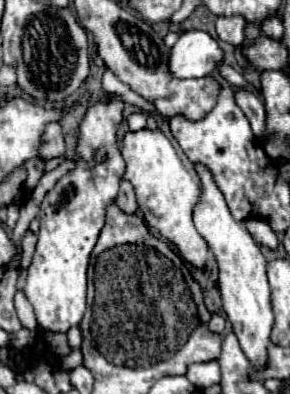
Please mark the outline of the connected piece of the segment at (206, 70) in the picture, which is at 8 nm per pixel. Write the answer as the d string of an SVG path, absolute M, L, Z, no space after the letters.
M189 30L171 48L169 68L177 78L203 78L223 64L225 52L205 30Z

